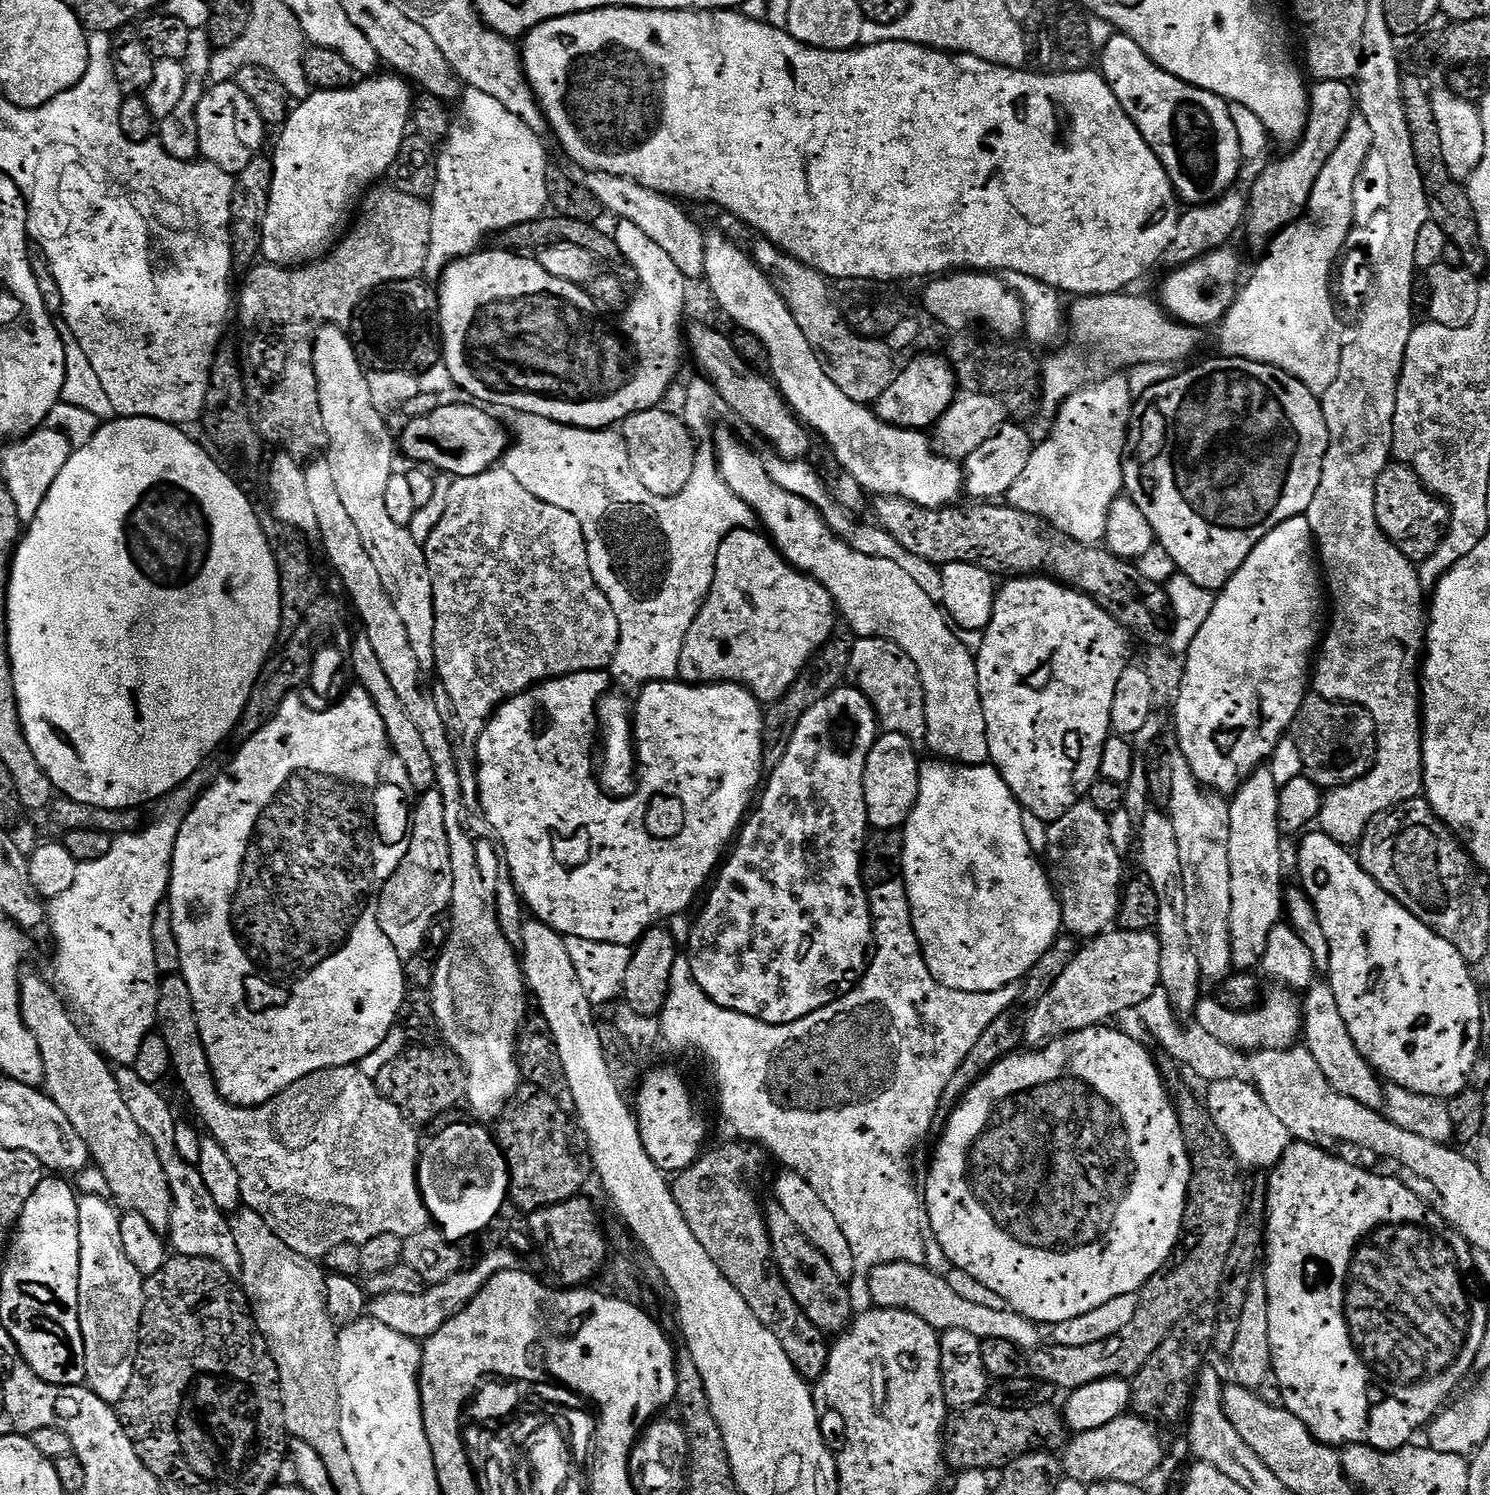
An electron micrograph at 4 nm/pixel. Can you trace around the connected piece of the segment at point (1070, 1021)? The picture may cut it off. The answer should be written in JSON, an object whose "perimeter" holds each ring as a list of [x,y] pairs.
{"perimeter":[[[1109,930],[1095,938],[1089,939],[1088,944],[1077,951],[1076,956],[1062,970],[1062,978],[1050,986],[1050,994],[1034,1006],[1034,1014],[1026,1022],[1024,1031],[1024,1044],[1028,1046],[1043,1046],[1049,1040],[1057,1040],[1060,1036],[1069,1036],[1071,1032],[1086,1030],[1103,1025],[1111,1016],[1124,1012],[1127,1008],[1139,1009],[1150,994],[1160,988],[1160,937],[1155,931],[1150,932],[1125,932],[1123,930]]]}

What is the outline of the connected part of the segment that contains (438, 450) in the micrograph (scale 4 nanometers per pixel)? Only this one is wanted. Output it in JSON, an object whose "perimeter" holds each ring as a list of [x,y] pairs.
{"perimeter":[[[441,403],[440,407],[424,417],[414,417],[407,421],[404,433],[399,433],[398,448],[401,453],[405,452],[412,460],[420,466],[427,466],[429,469],[437,468],[440,472],[449,472],[449,477],[459,478],[462,476],[477,476],[490,468],[495,468],[503,461],[510,445],[509,429],[503,428],[487,407],[477,406],[475,403],[448,404]]]}

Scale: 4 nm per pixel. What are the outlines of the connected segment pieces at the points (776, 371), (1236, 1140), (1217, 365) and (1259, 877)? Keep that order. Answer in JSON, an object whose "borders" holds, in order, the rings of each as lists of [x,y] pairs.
{"borders":[[[[709,231],[704,238],[704,249],[706,250],[706,262],[704,263],[704,274],[703,279],[705,281],[708,280],[708,288],[712,291],[712,296],[716,299],[716,304],[721,308],[722,311],[725,312],[726,315],[729,316],[730,319],[733,320],[737,325],[735,326],[737,329],[749,332],[750,334],[754,334],[758,338],[762,338],[762,342],[766,346],[766,350],[770,354],[770,376],[774,381],[777,388],[780,390],[781,396],[784,397],[788,402],[789,408],[792,409],[793,412],[796,413],[797,416],[800,417],[801,420],[804,421],[805,425],[817,437],[822,438],[823,443],[827,444],[829,448],[831,448],[832,452],[838,458],[838,462],[842,467],[844,467],[849,474],[851,474],[854,478],[858,478],[858,484],[862,485],[864,490],[867,493],[870,493],[874,496],[901,496],[904,500],[912,501],[916,505],[920,505],[923,508],[928,509],[936,509],[936,508],[945,508],[949,504],[955,503],[955,500],[960,494],[963,495],[964,492],[964,472],[963,467],[955,460],[949,460],[949,458],[940,455],[939,452],[936,451],[931,439],[925,437],[927,436],[923,431],[917,429],[908,429],[908,428],[900,428],[890,426],[888,423],[882,422],[881,419],[877,418],[876,413],[873,409],[870,409],[865,404],[859,404],[858,402],[854,402],[850,398],[846,398],[846,394],[842,394],[842,390],[838,390],[838,386],[834,386],[834,382],[830,382],[830,378],[826,374],[826,370],[822,370],[822,362],[818,357],[816,357],[815,352],[813,352],[812,347],[810,346],[810,342],[806,342],[806,334],[802,334],[802,330],[798,326],[798,322],[794,318],[794,314],[788,308],[787,302],[784,301],[783,295],[774,283],[773,277],[769,275],[769,273],[765,272],[763,268],[760,267],[759,264],[756,263],[755,259],[751,255],[748,256],[743,252],[742,249],[739,248],[738,245],[735,244],[732,240],[727,240],[726,237],[723,236],[720,232],[711,232]]],[[[1247,1079],[1213,1080],[1207,1085],[1206,1103],[1208,1113],[1218,1122],[1218,1130],[1222,1130],[1222,1138],[1230,1142],[1230,1150],[1234,1158],[1244,1170],[1271,1170],[1286,1154],[1290,1137],[1286,1126],[1266,1106],[1260,1093]]],[[[1223,354],[1217,355],[1217,360],[1204,360],[1201,364],[1196,364],[1193,368],[1188,368],[1185,372],[1177,371],[1175,374],[1168,377],[1168,379],[1158,382],[1154,386],[1150,386],[1150,390],[1146,390],[1146,394],[1135,397],[1132,405],[1132,419],[1128,430],[1128,443],[1127,447],[1136,451],[1136,456],[1132,454],[1125,455],[1124,457],[1124,492],[1127,499],[1134,501],[1138,506],[1138,510],[1142,510],[1142,514],[1146,514],[1146,522],[1150,522],[1152,527],[1152,534],[1157,545],[1160,544],[1164,547],[1164,552],[1173,560],[1175,571],[1186,574],[1186,578],[1190,578],[1190,582],[1202,586],[1206,590],[1214,593],[1219,593],[1220,589],[1224,588],[1230,582],[1230,578],[1242,566],[1242,562],[1246,562],[1246,558],[1250,558],[1250,554],[1254,550],[1254,546],[1258,546],[1258,542],[1262,542],[1262,538],[1266,538],[1266,534],[1270,534],[1270,530],[1274,530],[1282,522],[1286,522],[1295,516],[1303,516],[1307,513],[1310,502],[1314,502],[1314,494],[1318,494],[1318,482],[1322,478],[1322,462],[1326,458],[1326,450],[1330,442],[1330,434],[1326,426],[1326,418],[1324,417],[1323,403],[1318,399],[1317,393],[1305,386],[1298,378],[1294,378],[1286,370],[1275,368],[1269,364],[1262,362],[1254,362],[1246,358],[1238,358],[1237,356],[1225,356]]],[[[1261,766],[1250,773],[1231,797],[1230,810],[1230,946],[1232,967],[1256,970],[1266,954],[1270,930],[1285,915],[1285,885],[1280,885],[1284,860],[1280,857],[1280,815],[1278,802],[1281,787],[1276,784],[1272,768]]]]}

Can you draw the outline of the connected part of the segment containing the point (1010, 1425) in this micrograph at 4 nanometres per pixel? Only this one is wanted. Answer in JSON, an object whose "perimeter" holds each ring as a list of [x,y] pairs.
{"perimeter":[[[985,1402],[949,1415],[944,1423],[944,1458],[949,1469],[987,1473],[990,1468],[1002,1470],[1027,1452],[1059,1453],[1067,1448],[1069,1439],[1070,1429],[1064,1421],[1064,1413],[1055,1403],[1033,1408],[999,1408]]]}

